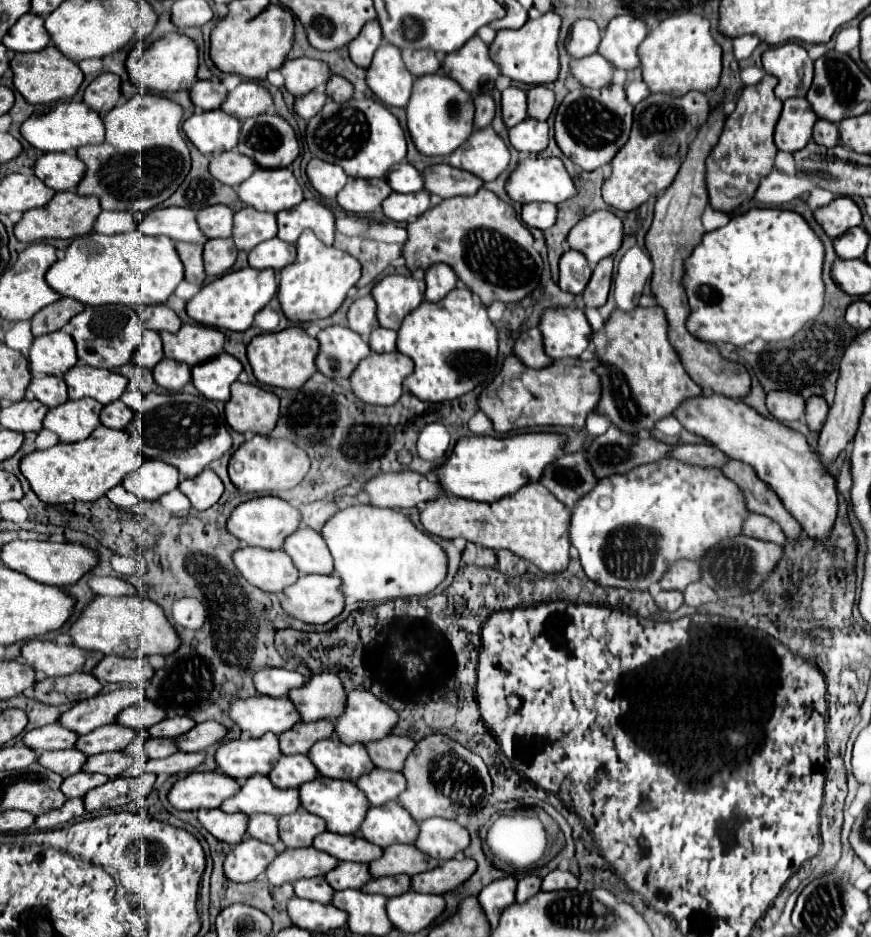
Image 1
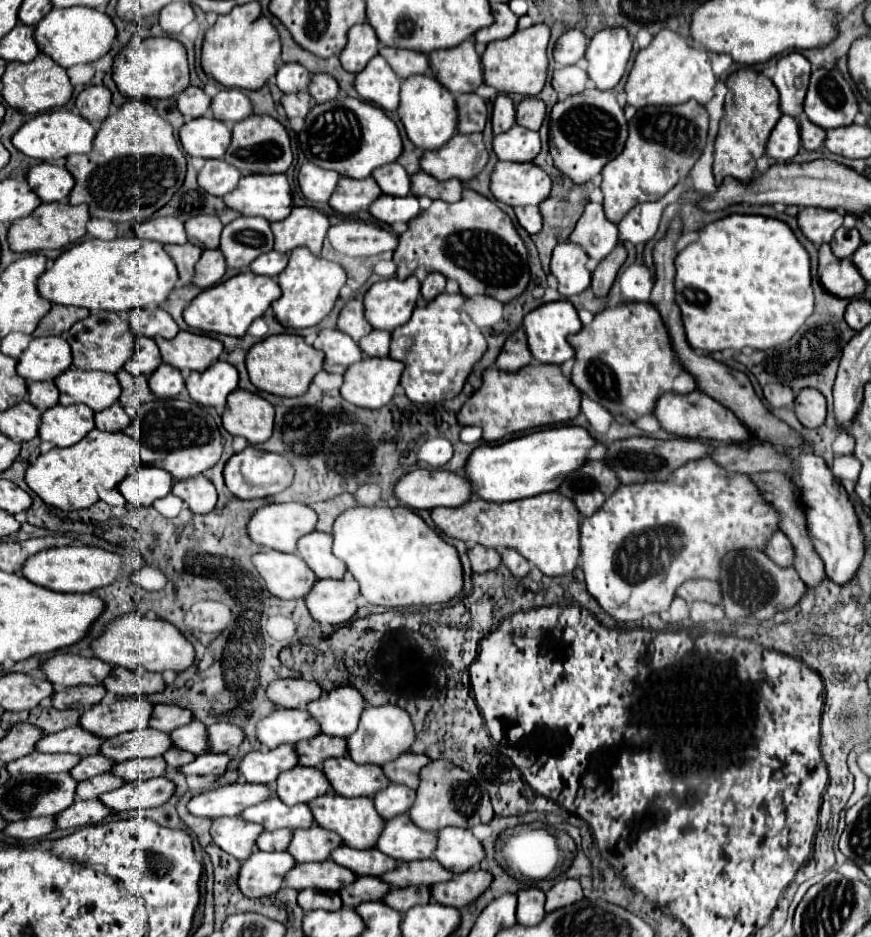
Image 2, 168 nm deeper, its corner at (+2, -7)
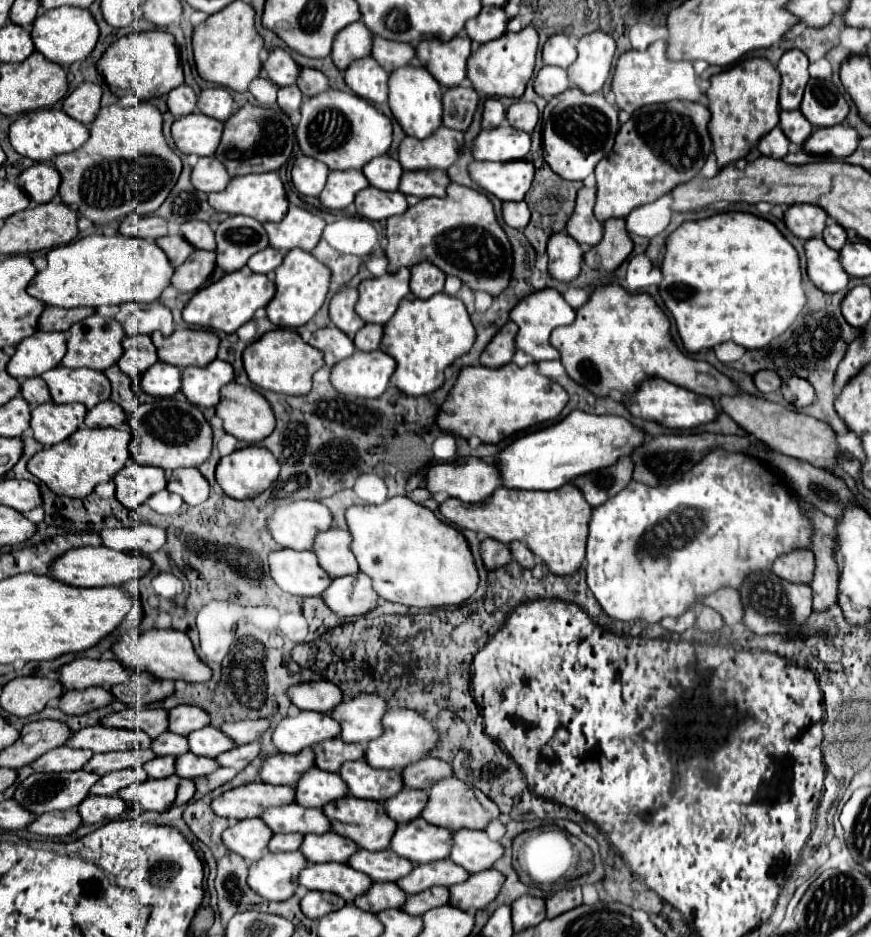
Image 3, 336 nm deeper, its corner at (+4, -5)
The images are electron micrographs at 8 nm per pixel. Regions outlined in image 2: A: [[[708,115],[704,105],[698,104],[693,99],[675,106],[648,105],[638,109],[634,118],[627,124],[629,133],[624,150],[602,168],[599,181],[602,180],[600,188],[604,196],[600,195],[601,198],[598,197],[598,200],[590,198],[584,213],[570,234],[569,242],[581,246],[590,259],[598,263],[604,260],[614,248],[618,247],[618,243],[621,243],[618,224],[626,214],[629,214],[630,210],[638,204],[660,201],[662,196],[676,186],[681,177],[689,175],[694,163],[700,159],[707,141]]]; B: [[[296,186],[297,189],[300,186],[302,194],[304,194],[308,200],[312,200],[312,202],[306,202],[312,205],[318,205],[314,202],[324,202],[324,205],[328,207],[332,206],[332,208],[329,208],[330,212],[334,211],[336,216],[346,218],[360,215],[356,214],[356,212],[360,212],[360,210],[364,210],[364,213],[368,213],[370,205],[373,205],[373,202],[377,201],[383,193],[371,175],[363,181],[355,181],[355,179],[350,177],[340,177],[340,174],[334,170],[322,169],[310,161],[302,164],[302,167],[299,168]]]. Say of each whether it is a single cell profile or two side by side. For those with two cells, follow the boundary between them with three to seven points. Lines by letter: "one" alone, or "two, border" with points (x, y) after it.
A: two, border (601, 197), (605, 215), (617, 225)
B: two, border (341, 177), (337, 181), (337, 185), (327, 204)

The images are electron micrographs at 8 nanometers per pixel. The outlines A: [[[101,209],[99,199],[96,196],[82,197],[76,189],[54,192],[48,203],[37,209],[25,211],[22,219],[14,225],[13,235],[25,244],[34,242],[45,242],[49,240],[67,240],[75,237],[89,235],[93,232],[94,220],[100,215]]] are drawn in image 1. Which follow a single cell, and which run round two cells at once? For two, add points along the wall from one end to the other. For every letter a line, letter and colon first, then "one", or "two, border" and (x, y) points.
A: one

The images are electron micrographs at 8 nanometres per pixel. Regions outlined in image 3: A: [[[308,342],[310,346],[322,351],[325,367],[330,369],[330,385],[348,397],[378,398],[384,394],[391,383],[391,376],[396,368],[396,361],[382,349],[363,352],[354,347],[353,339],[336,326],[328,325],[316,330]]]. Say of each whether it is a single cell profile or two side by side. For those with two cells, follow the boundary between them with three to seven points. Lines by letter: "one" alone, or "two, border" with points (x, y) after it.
A: two, border (356, 348), (351, 355), (340, 359), (331, 369)

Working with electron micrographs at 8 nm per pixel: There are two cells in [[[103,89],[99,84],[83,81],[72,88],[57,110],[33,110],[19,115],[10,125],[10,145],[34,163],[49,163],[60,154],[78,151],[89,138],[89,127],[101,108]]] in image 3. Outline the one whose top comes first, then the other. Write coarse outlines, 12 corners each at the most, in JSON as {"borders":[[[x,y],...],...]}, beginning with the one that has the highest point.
{"borders":[[[83,81],[60,109],[90,127],[101,108],[103,89]],[[57,110],[10,125],[10,145],[34,163],[78,151],[89,128]]]}

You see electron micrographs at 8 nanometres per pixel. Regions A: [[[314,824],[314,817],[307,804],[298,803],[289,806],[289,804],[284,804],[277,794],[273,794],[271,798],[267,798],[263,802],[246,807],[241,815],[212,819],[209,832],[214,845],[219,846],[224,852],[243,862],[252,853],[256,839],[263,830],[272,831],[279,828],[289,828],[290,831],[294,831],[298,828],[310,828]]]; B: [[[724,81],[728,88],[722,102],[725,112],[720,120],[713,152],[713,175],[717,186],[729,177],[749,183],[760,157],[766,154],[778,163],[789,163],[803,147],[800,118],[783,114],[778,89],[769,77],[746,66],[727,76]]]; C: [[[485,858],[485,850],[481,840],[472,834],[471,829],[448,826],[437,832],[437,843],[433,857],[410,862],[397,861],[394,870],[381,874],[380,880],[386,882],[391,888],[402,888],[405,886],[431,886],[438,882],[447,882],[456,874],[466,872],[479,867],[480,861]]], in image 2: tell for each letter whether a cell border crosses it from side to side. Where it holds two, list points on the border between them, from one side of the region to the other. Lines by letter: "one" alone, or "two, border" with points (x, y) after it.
A: two, border (240, 816), (245, 820), (258, 823), (264, 829)
B: two, border (783, 114), (770, 132), (765, 146), (765, 153)
C: two, border (432, 858), (444, 867), (455, 874)

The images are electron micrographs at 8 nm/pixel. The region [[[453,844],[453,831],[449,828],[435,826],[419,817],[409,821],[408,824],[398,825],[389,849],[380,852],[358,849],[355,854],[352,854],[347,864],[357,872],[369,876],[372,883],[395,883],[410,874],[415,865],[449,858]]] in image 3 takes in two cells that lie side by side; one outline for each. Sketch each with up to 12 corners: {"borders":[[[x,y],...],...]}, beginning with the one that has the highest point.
{"borders":[[[419,817],[389,850],[418,865],[449,858],[453,831]],[[358,849],[347,864],[372,883],[395,883],[415,868],[389,849]]]}

